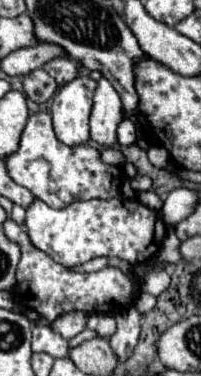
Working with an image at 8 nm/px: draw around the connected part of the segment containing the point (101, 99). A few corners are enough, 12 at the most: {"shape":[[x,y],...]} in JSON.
{"shape":[[100,79],[90,113],[90,139],[116,145],[122,101]]}

